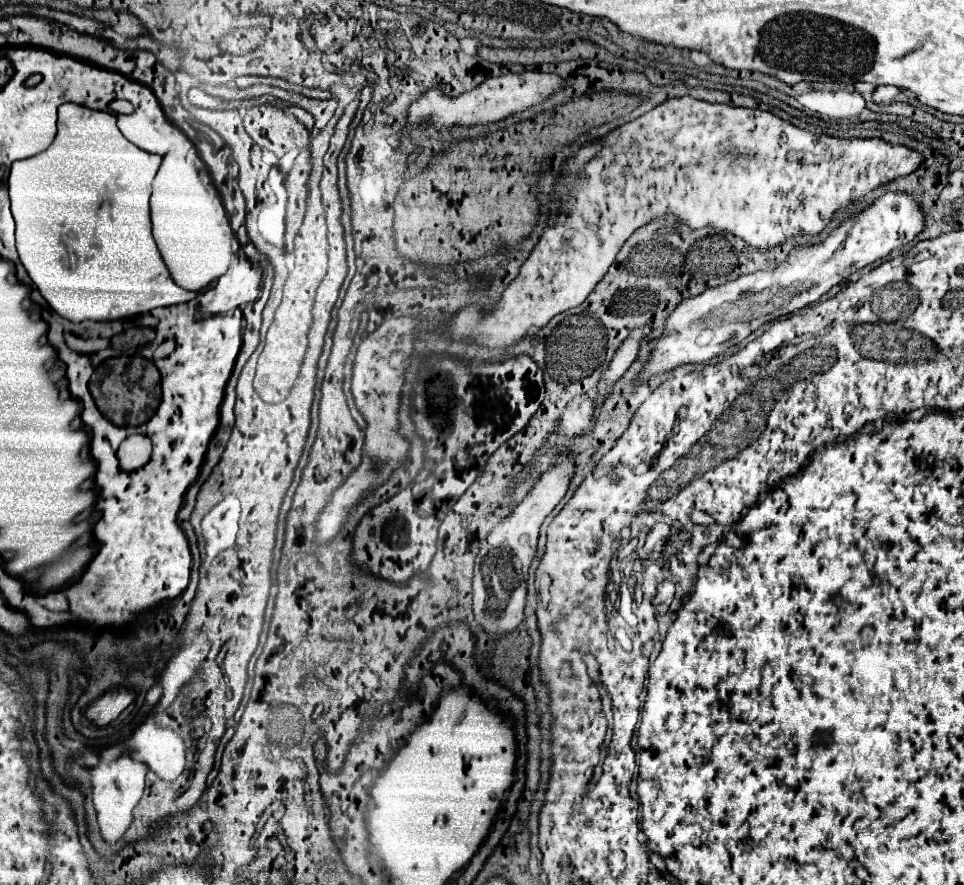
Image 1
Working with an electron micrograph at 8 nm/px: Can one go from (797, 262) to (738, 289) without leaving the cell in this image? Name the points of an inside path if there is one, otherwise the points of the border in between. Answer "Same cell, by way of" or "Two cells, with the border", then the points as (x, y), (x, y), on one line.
Same cell, by way of (753, 288), (738, 288)

